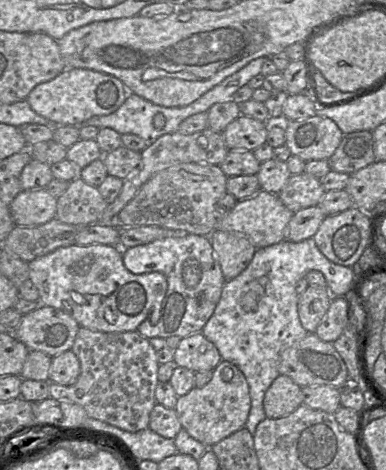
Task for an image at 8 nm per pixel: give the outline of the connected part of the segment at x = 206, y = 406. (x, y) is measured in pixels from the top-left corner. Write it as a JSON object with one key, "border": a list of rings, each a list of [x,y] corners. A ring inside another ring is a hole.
{"border":[[[222,360],[213,370],[212,379],[203,387],[193,387],[187,394],[178,396],[175,411],[182,427],[207,447],[218,443],[245,427],[251,409],[249,385],[240,369]]]}

